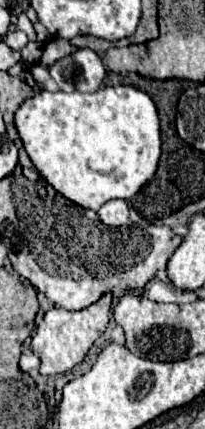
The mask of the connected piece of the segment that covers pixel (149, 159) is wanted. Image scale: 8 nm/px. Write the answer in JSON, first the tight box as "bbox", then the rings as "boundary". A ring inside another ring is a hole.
{"bbox":[16,85,162,211],"boundary":[[[132,85],[102,87],[96,93],[40,91],[36,97],[26,99],[16,111],[16,129],[40,175],[66,199],[92,211],[98,211],[110,199],[126,199],[130,202],[140,187],[154,177],[162,153],[156,105],[150,95]]]}

